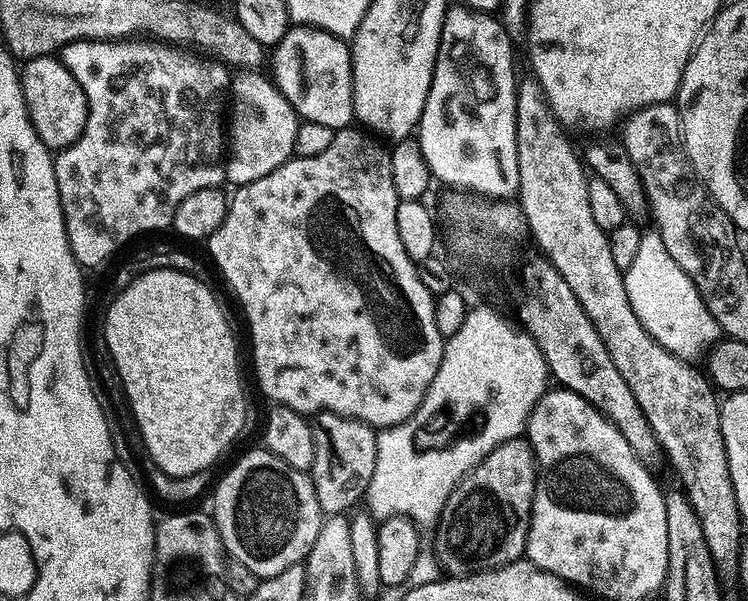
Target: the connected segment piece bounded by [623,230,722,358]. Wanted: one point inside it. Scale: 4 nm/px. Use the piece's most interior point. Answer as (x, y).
(667, 303)

